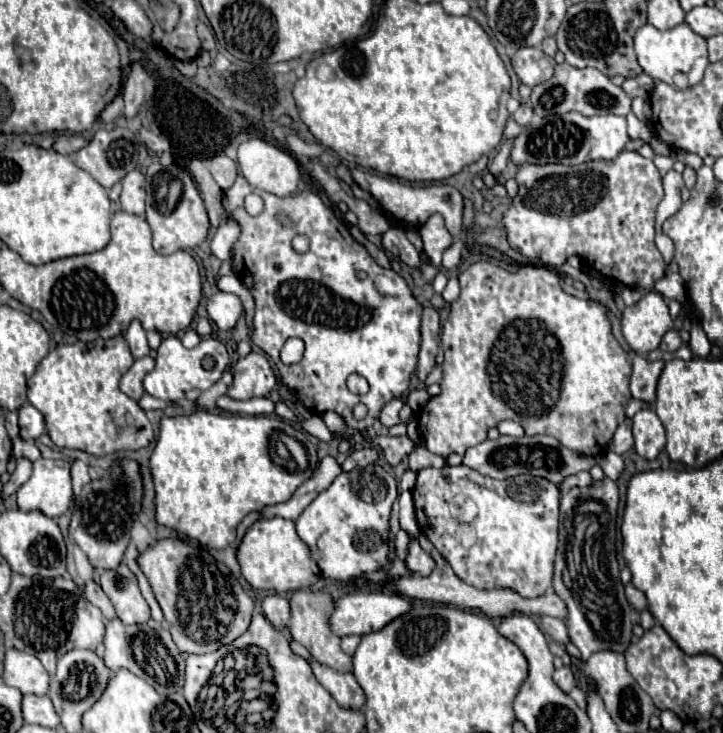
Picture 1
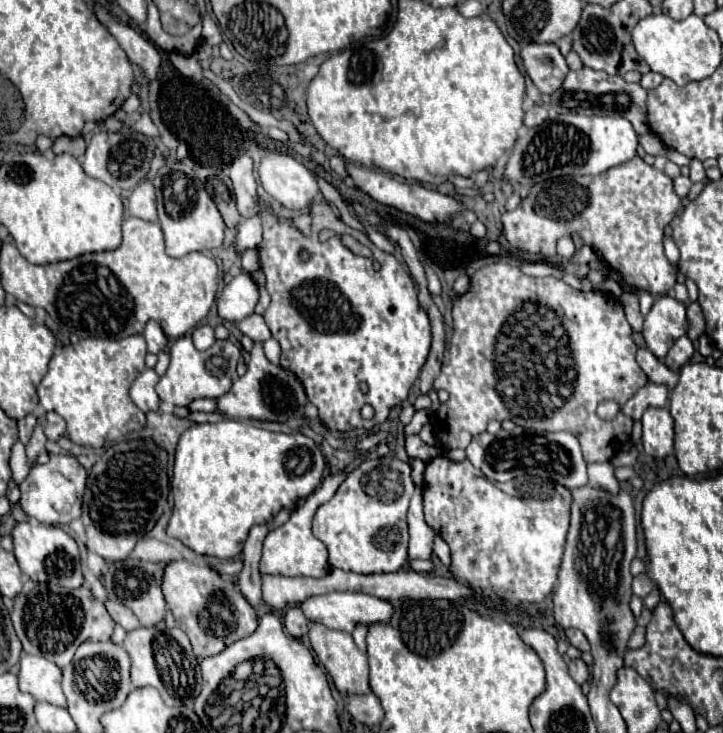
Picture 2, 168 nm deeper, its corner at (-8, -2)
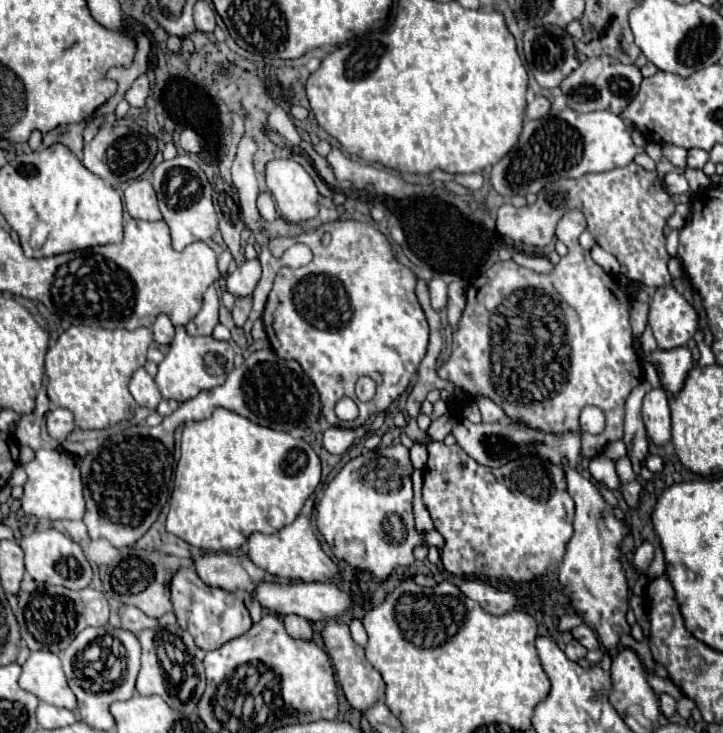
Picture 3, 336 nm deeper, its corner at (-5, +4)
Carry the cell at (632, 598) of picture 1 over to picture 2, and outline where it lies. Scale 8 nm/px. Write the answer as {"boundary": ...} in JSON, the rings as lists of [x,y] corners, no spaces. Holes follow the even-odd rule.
{"boundary":[[[646,573],[634,577],[634,583],[632,583],[632,589],[634,589],[634,595],[638,597],[646,597],[650,591],[652,591],[652,581],[646,577]]]}

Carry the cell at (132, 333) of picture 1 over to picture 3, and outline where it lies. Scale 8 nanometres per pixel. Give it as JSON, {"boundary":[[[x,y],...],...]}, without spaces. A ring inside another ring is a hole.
{"boundary":[[[159,315],[151,329],[155,335],[155,343],[159,343],[159,345],[169,345],[175,337],[175,327],[167,315]]]}

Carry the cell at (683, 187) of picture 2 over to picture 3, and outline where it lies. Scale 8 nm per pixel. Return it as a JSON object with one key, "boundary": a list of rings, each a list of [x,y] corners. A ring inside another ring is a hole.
{"boundary":[[[667,173],[663,177],[663,183],[665,183],[665,189],[671,193],[671,195],[679,195],[679,193],[687,193],[689,191],[689,183],[687,179],[681,175],[681,173]]]}

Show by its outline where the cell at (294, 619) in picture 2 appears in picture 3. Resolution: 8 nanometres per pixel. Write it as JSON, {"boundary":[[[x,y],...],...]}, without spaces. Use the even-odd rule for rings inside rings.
{"boundary":[[[287,615],[285,619],[285,629],[293,639],[303,639],[303,641],[311,641],[313,637],[313,629],[311,623],[299,615]]]}

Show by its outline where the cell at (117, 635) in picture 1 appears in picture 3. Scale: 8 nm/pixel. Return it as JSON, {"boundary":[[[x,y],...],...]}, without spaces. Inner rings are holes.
{"boundary":[[[145,629],[139,635],[141,647],[143,647],[143,657],[141,657],[141,671],[139,671],[139,677],[137,677],[137,691],[139,691],[139,695],[159,695],[173,709],[181,709],[183,703],[179,699],[169,697],[165,671],[161,669],[161,663],[157,659],[153,637],[155,637],[153,629]]]}

